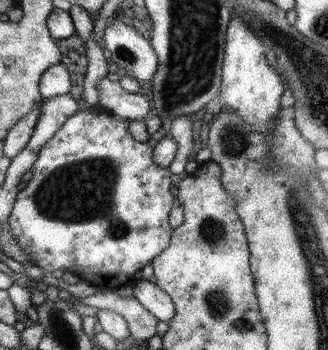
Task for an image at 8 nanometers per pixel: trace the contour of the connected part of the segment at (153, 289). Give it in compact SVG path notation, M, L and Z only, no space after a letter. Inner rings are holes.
M143 278L133 283L133 297L160 322L168 322L175 317L172 299L153 280Z

